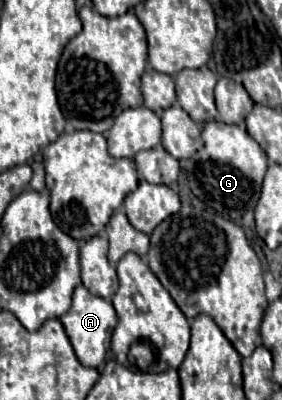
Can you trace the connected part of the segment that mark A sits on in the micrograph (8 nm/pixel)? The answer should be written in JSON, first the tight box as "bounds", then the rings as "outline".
{"bounds":[61,286,117,368],"outline":[[[77,286],[77,290],[73,292],[73,304],[71,304],[69,312],[65,316],[61,316],[61,324],[69,336],[69,342],[75,350],[77,360],[83,366],[97,368],[105,360],[105,354],[111,346],[111,334],[113,334],[113,328],[117,326],[117,314],[109,300],[89,294],[89,290],[85,290],[85,286]]]}

